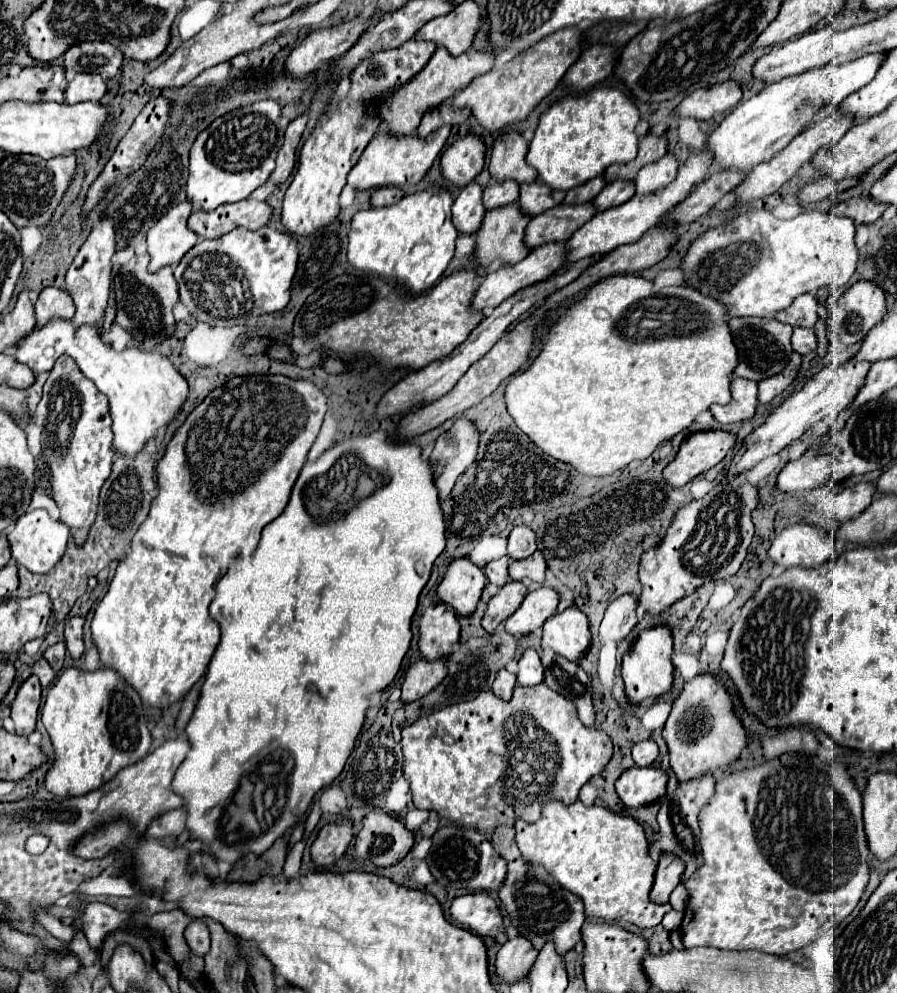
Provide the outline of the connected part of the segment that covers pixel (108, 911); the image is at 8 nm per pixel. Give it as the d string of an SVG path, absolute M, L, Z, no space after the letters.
M90 902L84 906L84 914L82 914L82 932L86 934L88 942L92 944L92 948L98 948L102 938L116 930L116 928L126 928L130 914L128 912L118 912L108 904L100 904L100 902Z

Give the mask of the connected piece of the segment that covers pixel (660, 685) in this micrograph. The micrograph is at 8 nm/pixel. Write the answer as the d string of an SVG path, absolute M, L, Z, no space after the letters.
M654 626L644 630L634 646L622 658L622 678L626 684L626 698L630 704L640 704L646 698L660 698L672 688L674 682L674 666L672 666L672 636L666 626Z

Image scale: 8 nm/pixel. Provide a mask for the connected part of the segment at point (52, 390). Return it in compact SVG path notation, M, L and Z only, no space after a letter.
M60 356L44 384L42 400L34 412L34 422L42 428L42 456L46 458L50 470L52 470L52 484L50 484L50 496L56 500L60 508L60 520L70 526L76 542L84 542L88 534L88 526L94 522L96 506L98 506L98 492L104 484L104 480L110 474L112 466L112 420L108 412L108 398L90 382L70 356Z

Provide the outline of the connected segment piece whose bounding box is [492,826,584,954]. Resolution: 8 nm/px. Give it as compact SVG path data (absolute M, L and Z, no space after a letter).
M496 828L492 836L492 844L496 852L508 862L508 874L502 890L498 890L500 902L506 908L510 924L518 930L520 936L530 938L532 946L540 950L546 942L554 942L558 954L566 954L576 946L582 938L582 924L584 924L584 908L576 894L556 886L552 876L540 866L528 866L522 860L522 854L514 842L514 828Z

